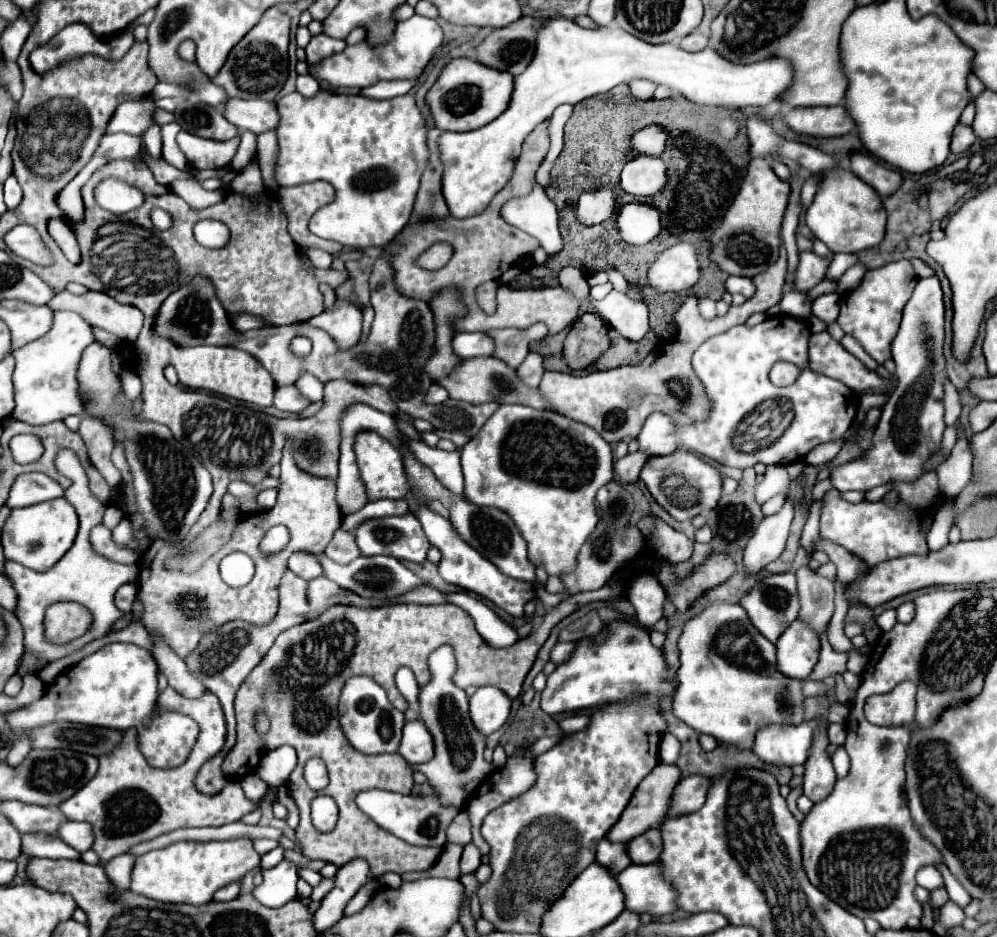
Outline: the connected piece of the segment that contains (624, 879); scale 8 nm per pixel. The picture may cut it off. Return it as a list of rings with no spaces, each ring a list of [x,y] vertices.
[[[656,863],[630,865],[616,875],[616,881],[624,893],[626,911],[666,915],[676,909],[676,891],[662,879]]]

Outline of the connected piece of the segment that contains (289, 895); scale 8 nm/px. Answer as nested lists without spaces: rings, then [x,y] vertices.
[[[280,861],[276,867],[262,871],[264,881],[254,887],[252,895],[266,907],[282,907],[296,897],[298,873],[294,863]]]

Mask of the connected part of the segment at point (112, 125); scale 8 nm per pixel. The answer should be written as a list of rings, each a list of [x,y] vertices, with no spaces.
[[[144,101],[144,103],[132,103],[132,105],[118,105],[114,115],[110,117],[112,121],[108,121],[106,133],[116,133],[116,131],[124,131],[124,133],[132,133],[142,137],[142,131],[146,127],[150,127],[152,121],[152,111],[154,111],[154,101]]]

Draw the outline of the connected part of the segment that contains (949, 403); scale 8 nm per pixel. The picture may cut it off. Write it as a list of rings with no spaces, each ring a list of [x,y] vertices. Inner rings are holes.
[[[946,381],[946,395],[944,395],[944,407],[946,407],[946,415],[944,415],[944,421],[946,425],[954,425],[960,417],[960,411],[962,411],[962,405],[960,405],[960,395],[956,391],[956,387]]]

